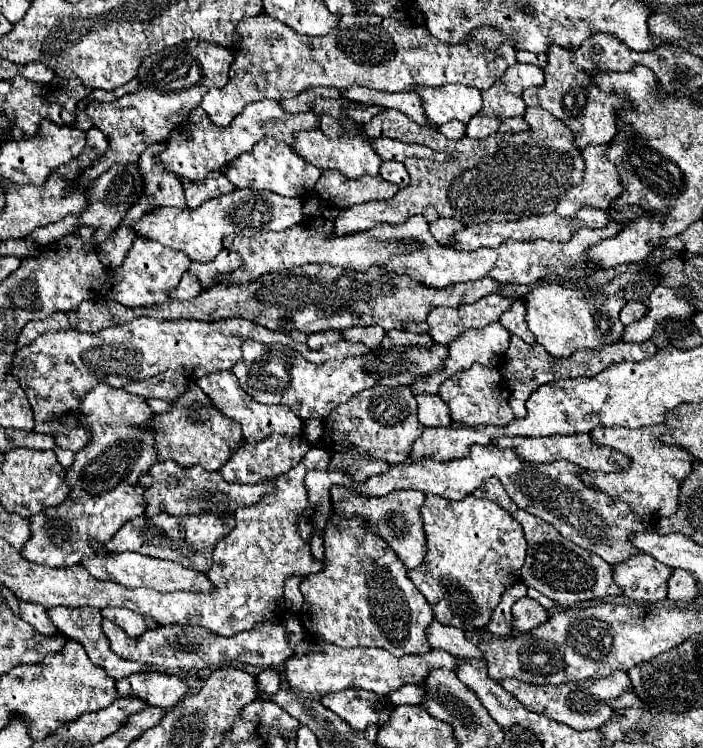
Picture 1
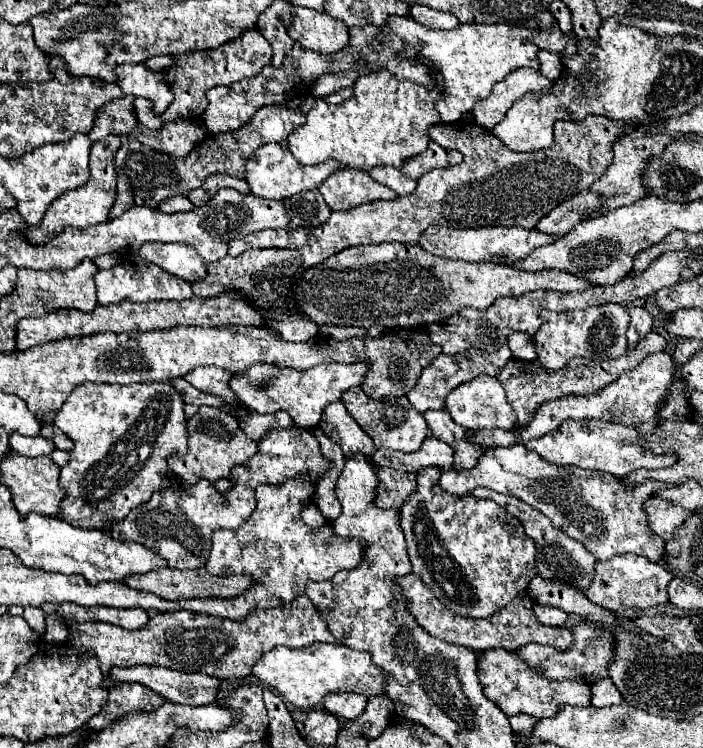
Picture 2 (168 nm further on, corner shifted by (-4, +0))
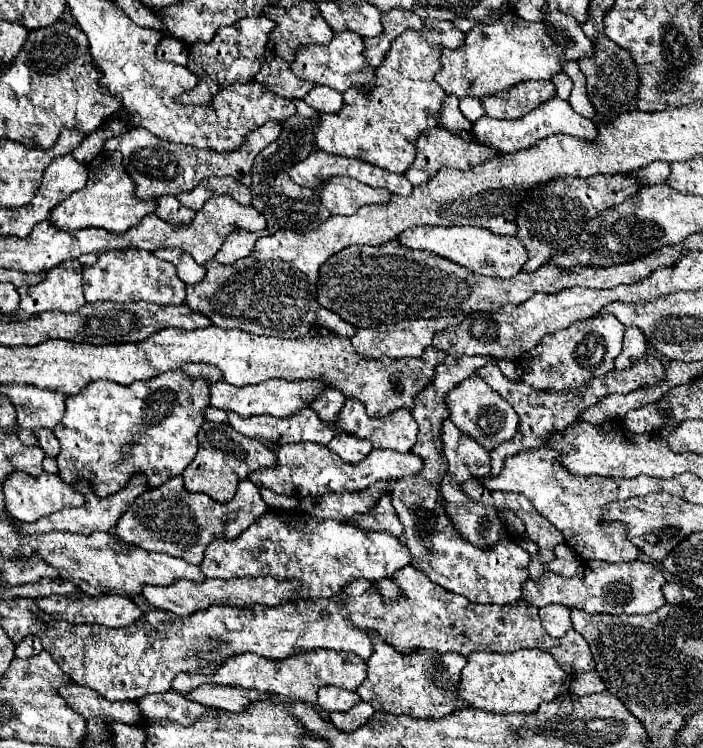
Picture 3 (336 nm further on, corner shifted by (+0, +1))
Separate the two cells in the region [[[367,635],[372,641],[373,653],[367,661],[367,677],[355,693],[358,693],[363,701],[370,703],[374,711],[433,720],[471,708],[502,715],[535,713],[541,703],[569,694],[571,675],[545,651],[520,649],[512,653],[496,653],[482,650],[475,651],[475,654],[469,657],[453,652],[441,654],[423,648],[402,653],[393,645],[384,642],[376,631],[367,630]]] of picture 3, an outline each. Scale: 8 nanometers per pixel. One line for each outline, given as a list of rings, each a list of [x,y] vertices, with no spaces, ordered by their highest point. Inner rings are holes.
[[[367,630],[367,635],[372,641],[373,653],[367,661],[367,677],[355,693],[370,703],[374,711],[438,720],[451,713],[472,708],[470,703],[459,697],[460,679],[468,663],[467,657],[453,652],[441,654],[423,648],[402,653],[384,642],[376,631]]]
[[[520,649],[512,653],[496,653],[482,650],[475,651],[467,659],[460,679],[459,697],[473,709],[502,715],[535,713],[541,703],[569,694],[571,675],[545,651]]]

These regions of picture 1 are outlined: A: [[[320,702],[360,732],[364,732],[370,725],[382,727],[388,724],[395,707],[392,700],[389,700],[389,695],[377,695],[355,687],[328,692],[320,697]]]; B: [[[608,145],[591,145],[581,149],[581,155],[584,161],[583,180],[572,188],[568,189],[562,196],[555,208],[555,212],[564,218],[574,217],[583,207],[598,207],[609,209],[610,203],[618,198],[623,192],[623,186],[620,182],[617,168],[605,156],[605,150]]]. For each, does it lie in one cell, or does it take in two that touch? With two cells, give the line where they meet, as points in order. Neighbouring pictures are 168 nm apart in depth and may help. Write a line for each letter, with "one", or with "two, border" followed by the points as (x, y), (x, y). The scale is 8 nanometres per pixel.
A: one
B: one

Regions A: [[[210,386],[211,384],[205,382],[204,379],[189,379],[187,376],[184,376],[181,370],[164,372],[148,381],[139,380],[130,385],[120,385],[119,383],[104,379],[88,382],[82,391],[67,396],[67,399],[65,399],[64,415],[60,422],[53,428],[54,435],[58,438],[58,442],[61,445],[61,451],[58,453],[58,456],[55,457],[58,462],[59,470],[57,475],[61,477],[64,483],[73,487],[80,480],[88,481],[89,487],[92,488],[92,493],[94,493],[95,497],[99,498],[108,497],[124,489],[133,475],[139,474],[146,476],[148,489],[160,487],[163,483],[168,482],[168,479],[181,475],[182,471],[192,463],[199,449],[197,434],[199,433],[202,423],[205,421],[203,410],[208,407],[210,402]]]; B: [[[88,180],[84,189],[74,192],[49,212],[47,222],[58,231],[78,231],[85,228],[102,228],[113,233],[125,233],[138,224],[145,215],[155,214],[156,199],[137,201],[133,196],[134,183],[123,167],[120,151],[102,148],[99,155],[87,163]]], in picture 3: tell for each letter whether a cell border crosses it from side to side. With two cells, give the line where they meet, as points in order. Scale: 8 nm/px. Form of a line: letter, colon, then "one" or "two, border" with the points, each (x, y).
A: one
B: one

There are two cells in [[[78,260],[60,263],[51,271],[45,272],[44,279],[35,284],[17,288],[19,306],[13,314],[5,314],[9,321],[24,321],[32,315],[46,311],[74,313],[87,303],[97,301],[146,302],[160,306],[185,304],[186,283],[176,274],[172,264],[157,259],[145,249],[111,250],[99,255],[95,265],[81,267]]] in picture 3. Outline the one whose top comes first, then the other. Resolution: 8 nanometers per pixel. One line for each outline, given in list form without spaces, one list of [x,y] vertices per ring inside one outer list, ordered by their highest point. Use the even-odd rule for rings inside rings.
[[[145,249],[111,250],[99,255],[95,265],[83,267],[83,294],[87,303],[97,301],[114,302],[146,302],[160,306],[185,304],[186,283],[182,282],[176,274],[172,264],[162,259],[157,259],[151,251]]]
[[[71,260],[60,263],[59,267],[54,267],[51,271],[45,272],[44,279],[35,284],[22,285],[17,288],[20,296],[19,306],[13,314],[5,314],[9,321],[24,321],[32,315],[39,315],[46,311],[59,311],[62,313],[74,313],[86,304],[83,294],[83,268],[78,260]]]

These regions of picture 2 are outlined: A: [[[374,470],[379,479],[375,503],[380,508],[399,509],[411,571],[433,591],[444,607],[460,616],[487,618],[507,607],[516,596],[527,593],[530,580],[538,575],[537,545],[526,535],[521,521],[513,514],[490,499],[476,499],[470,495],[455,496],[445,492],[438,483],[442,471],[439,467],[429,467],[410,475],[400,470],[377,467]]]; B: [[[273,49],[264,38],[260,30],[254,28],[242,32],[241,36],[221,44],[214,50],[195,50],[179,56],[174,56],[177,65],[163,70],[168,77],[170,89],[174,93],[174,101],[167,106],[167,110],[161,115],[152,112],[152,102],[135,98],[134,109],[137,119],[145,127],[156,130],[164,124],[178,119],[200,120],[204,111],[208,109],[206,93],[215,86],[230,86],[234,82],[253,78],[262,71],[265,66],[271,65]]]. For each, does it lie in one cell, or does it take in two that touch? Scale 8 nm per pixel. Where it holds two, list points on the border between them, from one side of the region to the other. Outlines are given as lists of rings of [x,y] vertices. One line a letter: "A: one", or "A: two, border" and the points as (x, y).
A: two, border (415, 474), (415, 489), (407, 496), (399, 509)
B: one

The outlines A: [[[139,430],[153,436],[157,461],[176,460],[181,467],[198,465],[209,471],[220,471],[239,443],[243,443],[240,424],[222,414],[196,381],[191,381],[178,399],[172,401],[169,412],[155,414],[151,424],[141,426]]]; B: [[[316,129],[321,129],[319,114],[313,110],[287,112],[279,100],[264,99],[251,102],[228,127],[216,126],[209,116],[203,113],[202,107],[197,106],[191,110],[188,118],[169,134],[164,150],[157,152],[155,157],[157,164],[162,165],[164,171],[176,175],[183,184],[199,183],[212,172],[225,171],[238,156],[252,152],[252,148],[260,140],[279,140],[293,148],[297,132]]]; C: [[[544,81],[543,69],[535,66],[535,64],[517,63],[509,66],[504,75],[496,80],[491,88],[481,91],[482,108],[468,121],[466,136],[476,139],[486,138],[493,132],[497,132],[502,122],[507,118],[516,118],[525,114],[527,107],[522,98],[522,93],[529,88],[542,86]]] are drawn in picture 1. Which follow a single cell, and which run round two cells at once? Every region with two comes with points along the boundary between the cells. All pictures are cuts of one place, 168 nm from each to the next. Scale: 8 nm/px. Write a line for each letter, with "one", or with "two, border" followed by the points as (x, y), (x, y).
A: one
B: one
C: one

